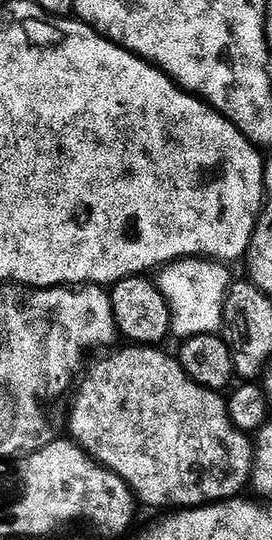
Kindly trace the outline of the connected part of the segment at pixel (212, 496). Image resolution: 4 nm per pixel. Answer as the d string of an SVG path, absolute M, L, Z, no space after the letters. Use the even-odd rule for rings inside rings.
M152 346L125 349L125 352L113 351L108 354L113 356L98 361L89 372L87 369L83 373L68 416L67 435L76 447L87 452L101 468L123 480L143 507L145 504L148 508L191 510L239 497L240 491L249 487L252 477L254 444L245 433L233 428L225 397L199 388L180 369L179 359L172 357L171 360L160 352L164 350Z

